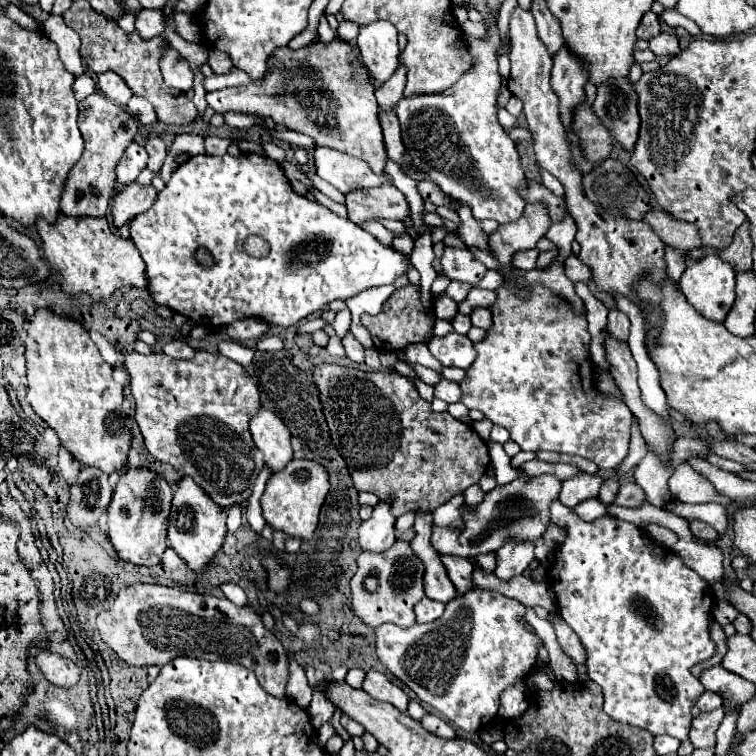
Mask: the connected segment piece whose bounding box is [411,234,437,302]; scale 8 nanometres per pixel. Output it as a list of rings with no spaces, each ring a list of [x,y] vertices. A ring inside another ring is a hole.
[[[421,234],[415,242],[415,248],[411,252],[411,264],[421,276],[421,290],[423,290],[423,300],[431,302],[431,284],[437,278],[431,262],[435,260],[433,248],[431,248],[431,234]]]

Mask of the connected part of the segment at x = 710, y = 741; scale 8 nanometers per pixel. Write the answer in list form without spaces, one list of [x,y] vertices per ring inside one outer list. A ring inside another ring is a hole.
[[[717,708],[711,712],[701,712],[697,718],[693,718],[689,740],[693,742],[695,748],[715,746],[715,732],[717,732],[723,716],[725,716],[723,708]]]

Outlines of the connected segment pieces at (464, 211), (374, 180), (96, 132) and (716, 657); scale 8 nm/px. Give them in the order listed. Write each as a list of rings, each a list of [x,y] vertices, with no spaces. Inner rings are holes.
[[[461,202],[459,210],[457,210],[463,226],[459,228],[459,238],[467,244],[467,246],[479,246],[483,250],[487,250],[487,234],[483,232],[479,223],[474,219],[471,206]]]
[[[331,148],[315,150],[315,166],[317,174],[329,184],[333,184],[341,194],[391,182],[389,174],[375,174],[365,161]]]
[[[95,92],[79,102],[79,130],[85,140],[85,150],[79,162],[71,168],[69,178],[65,182],[63,198],[61,198],[61,212],[65,216],[91,216],[101,218],[107,216],[107,208],[111,206],[111,194],[115,190],[115,166],[121,160],[125,148],[133,142],[137,134],[137,122],[127,114],[125,108],[115,106],[109,98]]]
[[[713,620],[711,626],[709,626],[709,636],[711,636],[711,640],[715,642],[715,654],[713,654],[709,660],[705,660],[705,662],[701,662],[701,664],[695,664],[695,666],[691,668],[697,678],[701,676],[701,670],[703,670],[703,668],[711,668],[711,666],[715,666],[717,662],[721,662],[721,660],[723,660],[723,654],[727,652],[727,650],[725,650],[725,640],[727,640],[727,636],[723,634],[723,628],[721,628],[715,620]]]

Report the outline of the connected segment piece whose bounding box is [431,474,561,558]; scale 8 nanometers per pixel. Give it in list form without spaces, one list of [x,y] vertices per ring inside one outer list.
[[[521,474],[519,480],[497,486],[493,492],[485,494],[485,500],[477,508],[463,506],[465,526],[463,528],[433,528],[431,534],[431,546],[437,550],[437,554],[445,556],[479,556],[487,552],[499,550],[503,542],[507,540],[539,540],[543,530],[547,528],[549,520],[549,504],[551,498],[557,498],[561,490],[561,482],[555,476],[537,476],[529,478],[527,474]]]

